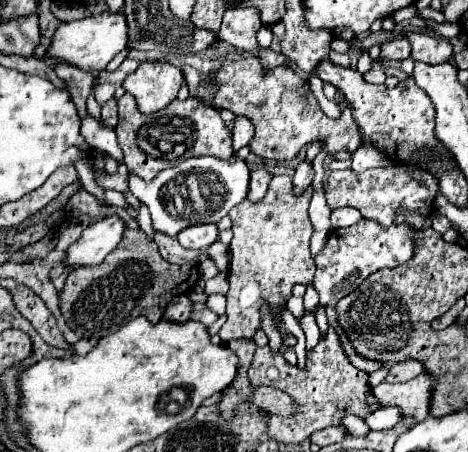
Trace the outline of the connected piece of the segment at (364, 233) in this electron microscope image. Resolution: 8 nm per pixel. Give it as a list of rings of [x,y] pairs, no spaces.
[[[361,219],[351,227],[333,229],[323,251],[315,257],[317,273],[313,285],[321,297],[321,305],[337,305],[339,299],[353,293],[371,273],[383,267],[397,267],[407,263],[411,255],[415,255],[415,235],[417,231],[407,223],[383,227],[373,219]]]

